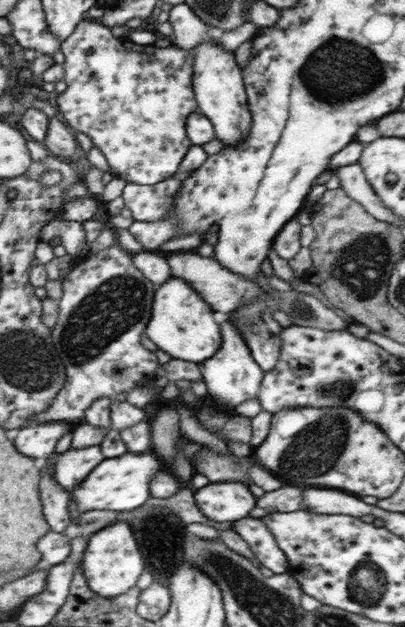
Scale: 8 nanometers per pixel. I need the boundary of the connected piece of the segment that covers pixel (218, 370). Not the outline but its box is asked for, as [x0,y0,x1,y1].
[200,317,264,408]

